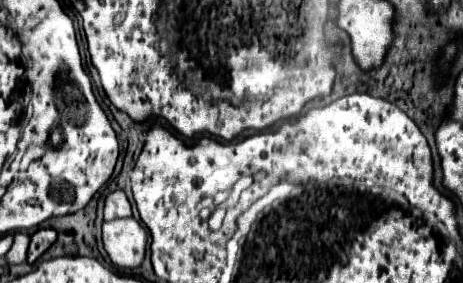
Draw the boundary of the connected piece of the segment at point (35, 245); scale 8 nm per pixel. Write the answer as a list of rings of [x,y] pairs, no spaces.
[[[36,230],[32,234],[30,240],[30,248],[28,248],[28,264],[34,264],[36,258],[40,258],[56,240],[56,232],[54,230]]]

